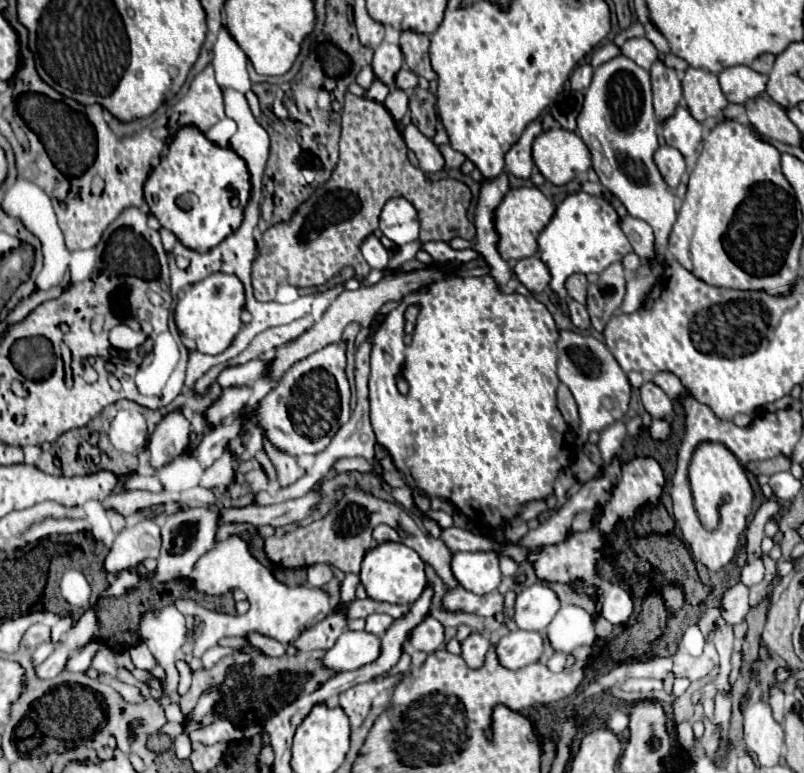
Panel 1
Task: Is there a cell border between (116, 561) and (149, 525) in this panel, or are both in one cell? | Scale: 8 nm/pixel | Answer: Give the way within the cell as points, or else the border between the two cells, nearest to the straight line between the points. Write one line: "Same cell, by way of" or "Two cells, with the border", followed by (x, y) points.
Same cell, by way of (130, 540)

